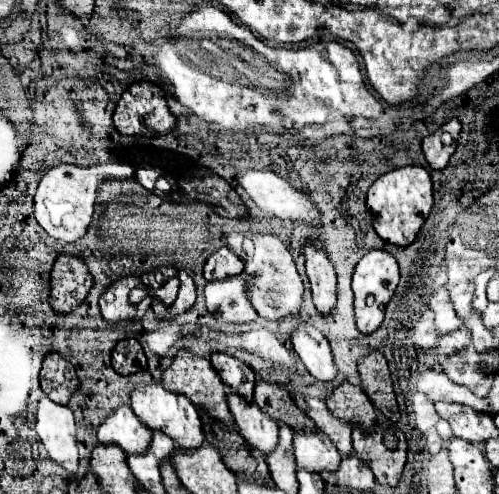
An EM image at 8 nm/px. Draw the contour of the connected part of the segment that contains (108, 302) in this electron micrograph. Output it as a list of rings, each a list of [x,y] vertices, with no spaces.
[[[124,277],[116,283],[112,283],[104,295],[100,297],[100,313],[102,319],[108,323],[120,323],[120,321],[140,321],[144,313],[150,309],[150,301],[142,301],[138,305],[132,305],[128,301],[128,295],[134,287],[146,289],[138,277]]]

